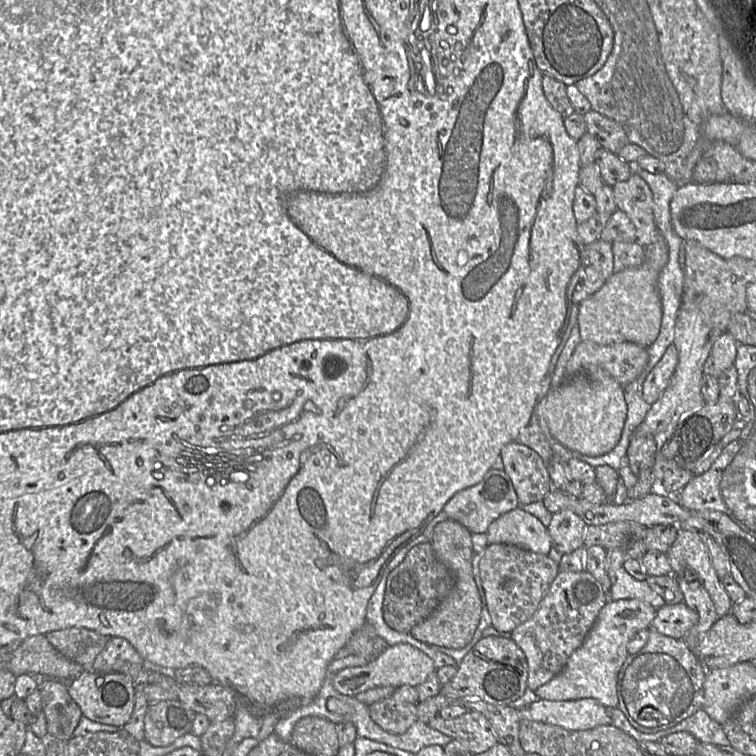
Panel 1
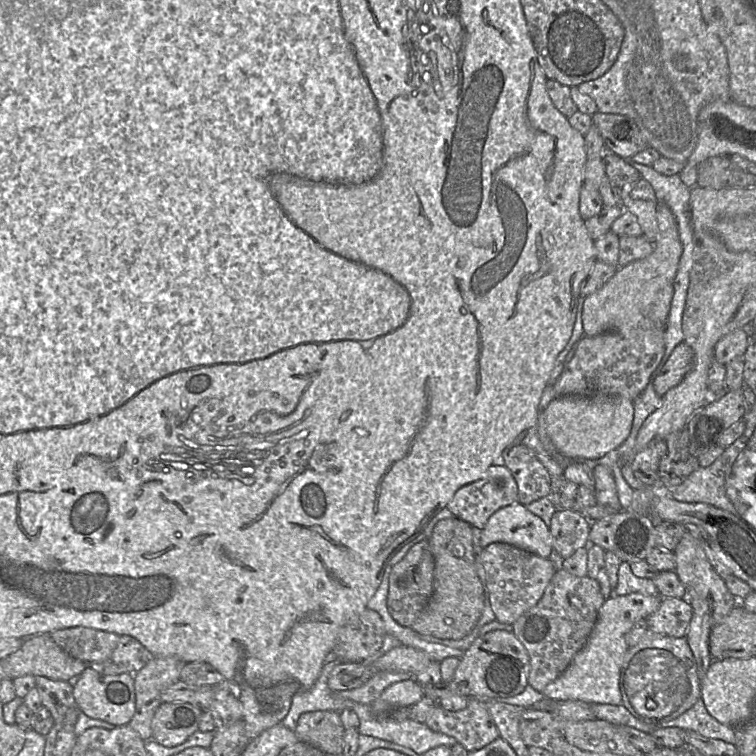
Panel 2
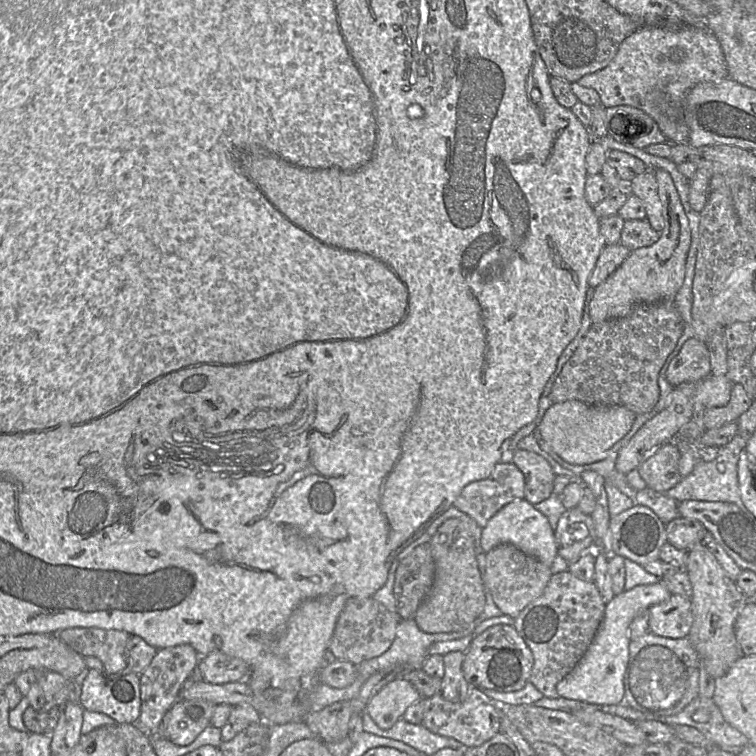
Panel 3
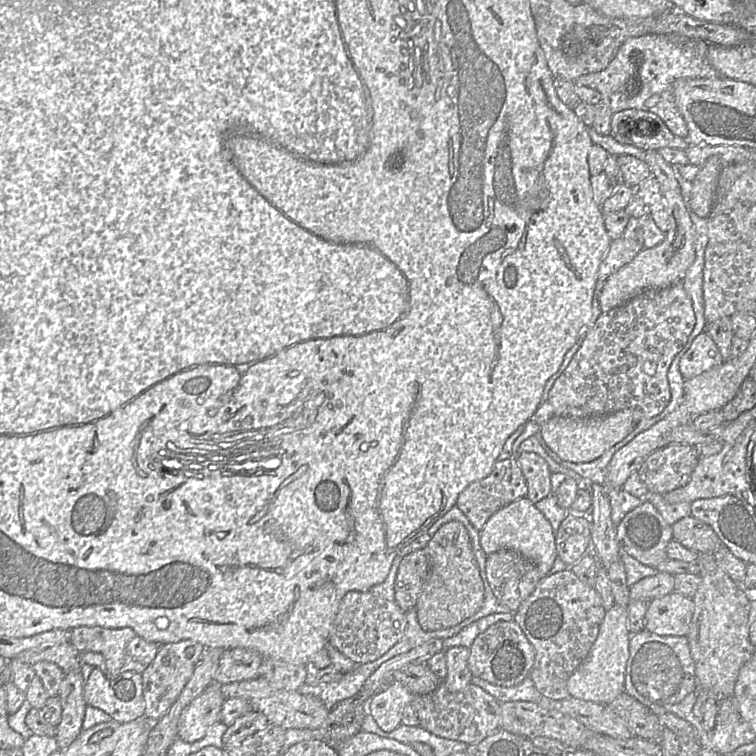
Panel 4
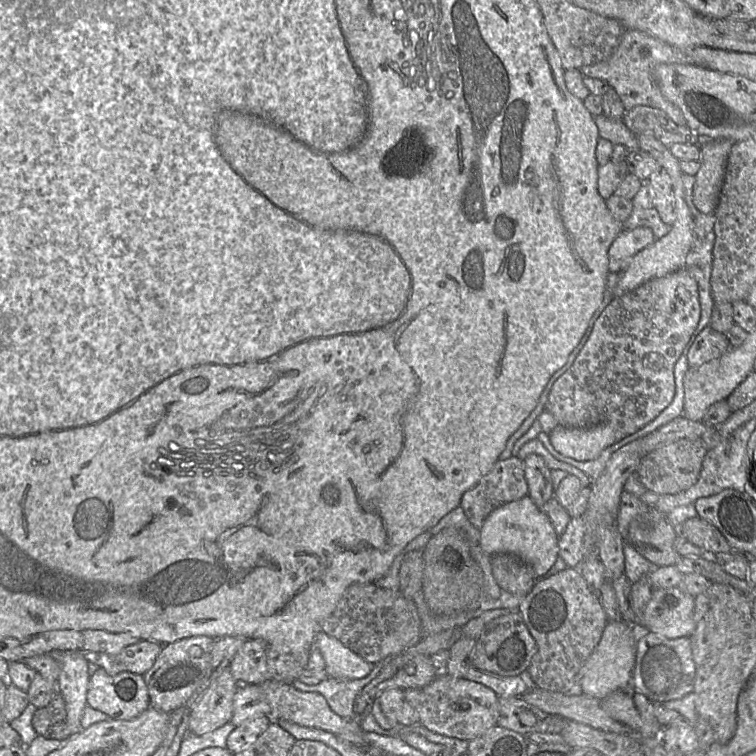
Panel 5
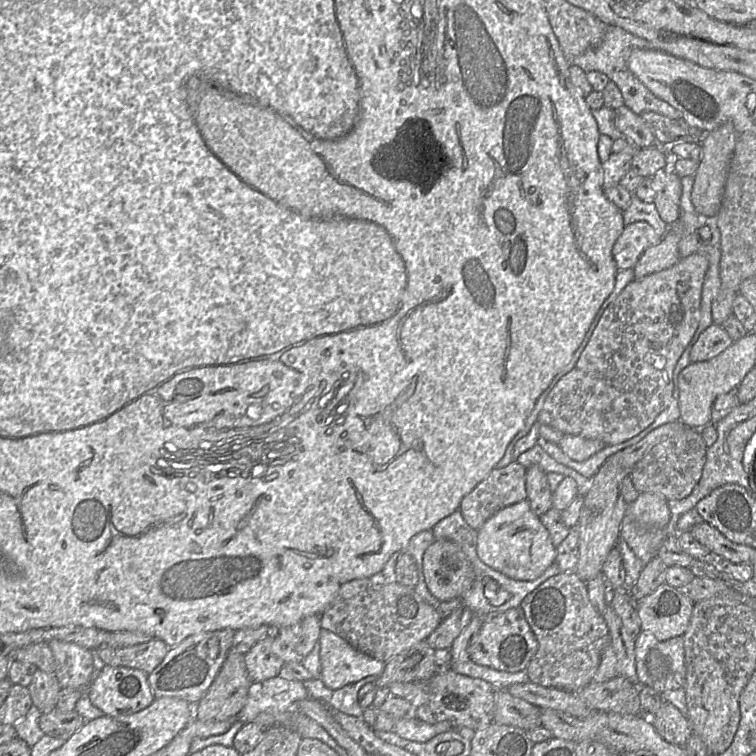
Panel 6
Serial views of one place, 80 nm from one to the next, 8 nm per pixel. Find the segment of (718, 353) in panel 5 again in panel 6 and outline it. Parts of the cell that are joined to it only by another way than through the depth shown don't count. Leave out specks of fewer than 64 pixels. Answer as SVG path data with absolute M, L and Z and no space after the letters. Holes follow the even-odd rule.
M712 324L702 332L690 352L692 363L708 361L732 345L733 341L720 325Z

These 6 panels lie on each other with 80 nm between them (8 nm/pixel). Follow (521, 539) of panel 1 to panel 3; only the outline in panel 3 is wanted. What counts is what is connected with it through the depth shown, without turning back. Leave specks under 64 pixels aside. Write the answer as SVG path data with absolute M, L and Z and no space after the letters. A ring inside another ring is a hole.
M524 498L515 499L506 504L489 519L486 526L482 529L480 543L485 553L499 544L512 544L525 554L536 558L550 568L558 554L554 531L547 517L536 510Z

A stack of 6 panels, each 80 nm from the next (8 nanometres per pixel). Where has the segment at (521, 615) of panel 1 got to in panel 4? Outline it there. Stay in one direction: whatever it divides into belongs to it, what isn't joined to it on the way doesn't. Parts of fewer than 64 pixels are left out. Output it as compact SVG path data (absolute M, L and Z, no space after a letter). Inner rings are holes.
M500 549L487 555L486 577L498 601L515 613L545 576L518 552Z

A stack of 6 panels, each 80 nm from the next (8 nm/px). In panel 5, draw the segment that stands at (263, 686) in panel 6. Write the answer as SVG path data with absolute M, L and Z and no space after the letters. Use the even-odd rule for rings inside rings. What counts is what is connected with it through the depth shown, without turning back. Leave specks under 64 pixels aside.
M260 684L240 685L233 699L231 723L239 726L246 720L266 716L271 717L271 707Z

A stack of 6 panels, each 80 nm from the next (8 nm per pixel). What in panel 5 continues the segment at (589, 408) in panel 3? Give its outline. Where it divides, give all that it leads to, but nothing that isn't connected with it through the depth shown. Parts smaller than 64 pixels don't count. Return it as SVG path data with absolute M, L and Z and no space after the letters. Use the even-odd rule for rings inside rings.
M605 423L589 427L558 424L548 437L553 447L563 456L577 461L589 461L623 439L623 434Z

